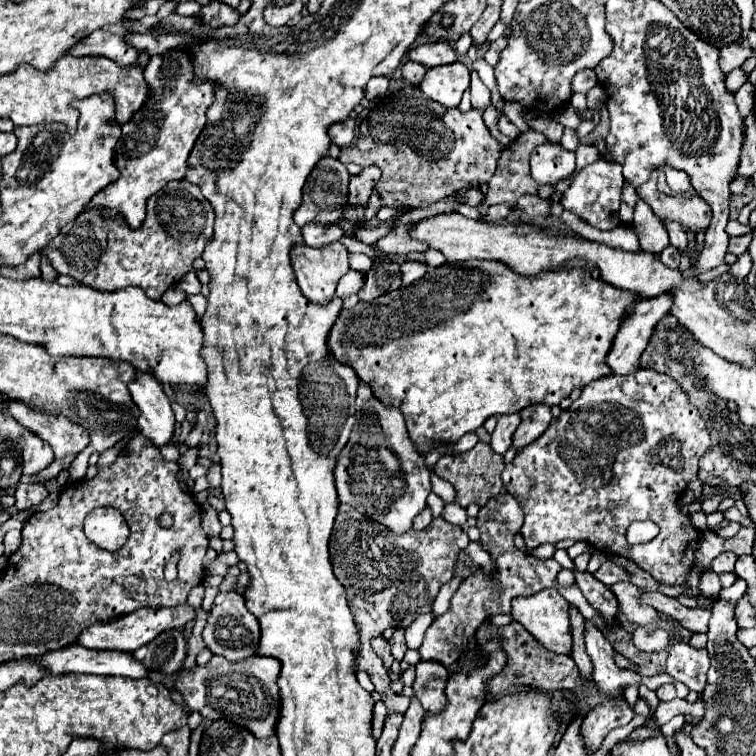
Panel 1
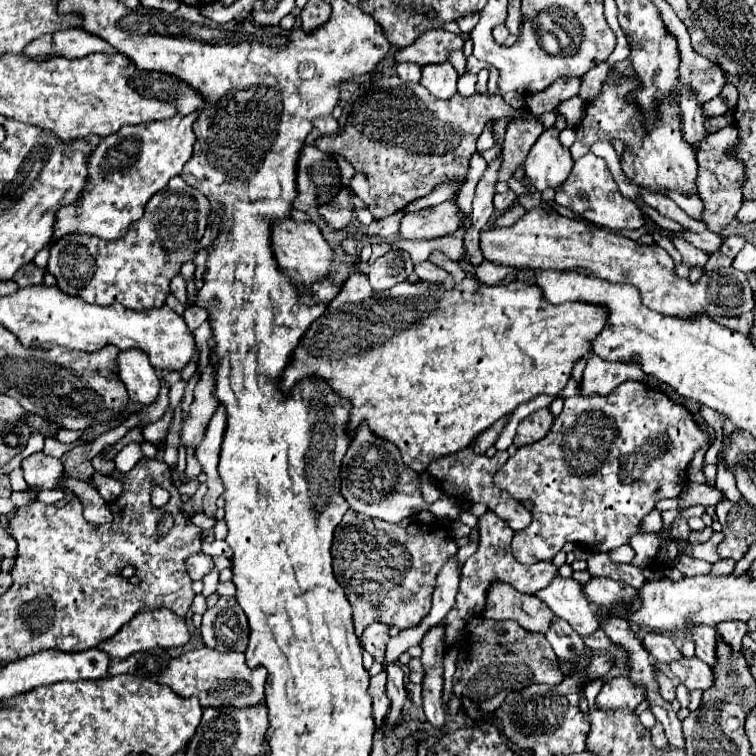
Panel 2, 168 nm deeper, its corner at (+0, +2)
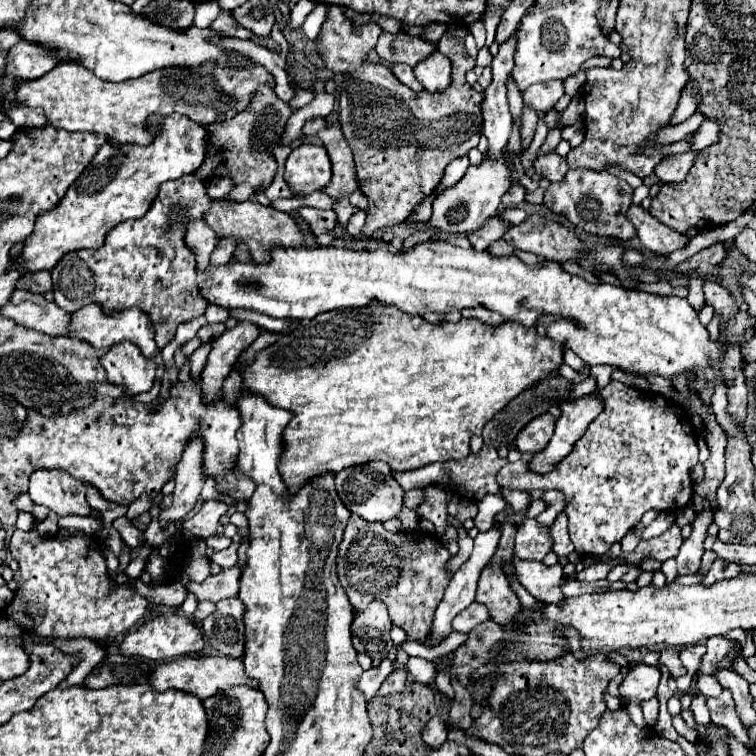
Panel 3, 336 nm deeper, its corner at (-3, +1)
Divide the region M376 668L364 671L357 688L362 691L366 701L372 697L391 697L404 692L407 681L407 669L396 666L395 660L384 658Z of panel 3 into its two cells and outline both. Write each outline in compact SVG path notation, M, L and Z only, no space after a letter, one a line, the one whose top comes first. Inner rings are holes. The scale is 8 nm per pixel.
M384 658L381 661L377 668L370 668L370 670L364 671L358 681L357 688L362 691L364 697L366 697L366 701L369 701L377 695L377 691L380 689L382 682L396 668L395 660Z
M396 666L395 670L382 682L376 696L385 698L401 694L404 692L406 681L407 669L404 666Z

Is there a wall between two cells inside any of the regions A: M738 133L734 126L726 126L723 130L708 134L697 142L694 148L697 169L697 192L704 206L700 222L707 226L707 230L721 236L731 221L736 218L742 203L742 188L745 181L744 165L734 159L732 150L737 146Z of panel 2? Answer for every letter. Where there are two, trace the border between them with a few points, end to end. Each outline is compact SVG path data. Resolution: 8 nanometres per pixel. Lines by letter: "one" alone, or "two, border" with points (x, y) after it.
A: one

